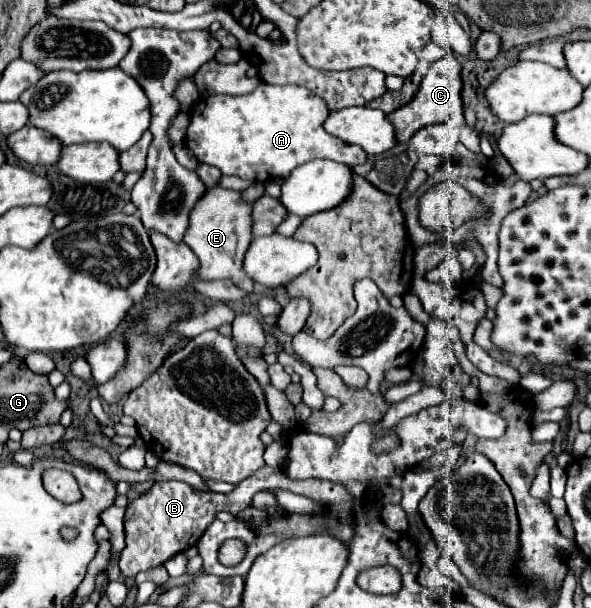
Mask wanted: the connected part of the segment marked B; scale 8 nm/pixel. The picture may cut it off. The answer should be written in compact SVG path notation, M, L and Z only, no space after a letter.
M261 467L251 477L241 481L237 489L229 495L219 493L199 493L191 485L183 481L157 481L147 493L139 495L127 505L125 513L125 549L121 551L119 569L125 577L135 577L139 571L153 569L157 565L163 565L167 559L177 555L179 551L185 551L191 545L197 545L205 529L215 521L215 515L219 511L229 511L237 515L239 511L247 509L251 505L251 499L257 491L263 489L289 489L296 494L311 498L316 502L341 503L353 500L348 491L340 484L325 480L308 479L295 481L285 477L283 471L275 467Z

